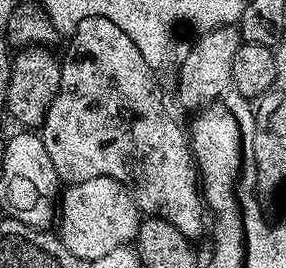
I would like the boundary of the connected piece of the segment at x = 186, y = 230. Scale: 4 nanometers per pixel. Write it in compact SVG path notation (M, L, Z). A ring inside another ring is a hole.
M101 16L83 20L67 42L68 51L62 54L60 63L60 91L50 104L42 127L46 153L61 183L75 184L98 176L118 180L131 190L141 215L168 221L182 236L196 240L206 230L206 206L198 189L198 171L185 131L184 134L180 131L179 124L164 107L164 98L156 83L157 71L143 59L130 36Z

